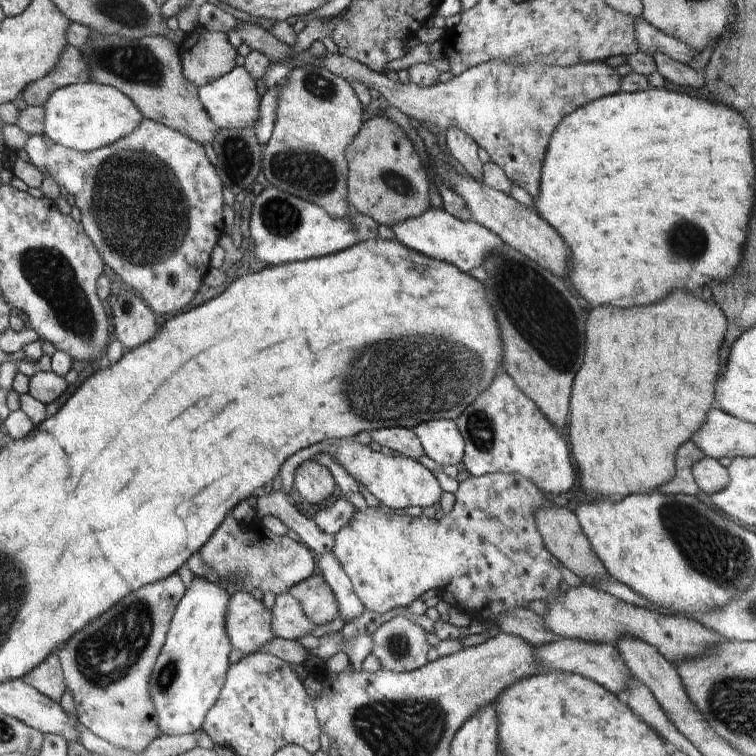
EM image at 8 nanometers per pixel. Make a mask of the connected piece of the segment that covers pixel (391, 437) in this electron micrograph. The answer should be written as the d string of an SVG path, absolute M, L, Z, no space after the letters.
M386 427L368 432L370 438L381 446L388 446L395 454L404 455L418 461L426 455L420 441L412 429L406 427Z

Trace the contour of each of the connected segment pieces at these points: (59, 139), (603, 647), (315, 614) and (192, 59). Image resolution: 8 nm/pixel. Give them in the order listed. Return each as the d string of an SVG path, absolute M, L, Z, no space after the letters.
M92 80L55 90L42 108L45 110L44 134L55 144L85 153L127 137L144 118L123 92Z
M561 638L535 648L535 659L539 666L539 674L548 671L579 674L592 682L597 682L616 696L627 691L631 679L634 678L618 649L608 643L589 643L578 639Z
M316 573L294 585L289 592L298 599L306 616L317 625L330 624L339 617L339 604L324 577Z
M199 28L189 35L182 35L178 47L183 73L196 88L218 80L236 67L235 60L238 53L228 41L226 33Z

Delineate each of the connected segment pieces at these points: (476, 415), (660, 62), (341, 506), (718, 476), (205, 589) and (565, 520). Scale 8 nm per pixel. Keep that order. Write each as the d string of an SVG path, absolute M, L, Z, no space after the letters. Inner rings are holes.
M502 366L497 369L490 386L455 421L465 442L463 463L473 477L490 473L520 473L548 494L564 494L574 486L576 474L570 462L568 446L562 438L562 431L550 424L534 401L515 385Z
M656 51L652 57L657 64L657 71L665 80L680 84L680 86L690 86L690 88L704 86L704 75L696 72L690 65L676 62L662 51Z
M336 497L317 509L308 508L308 516L321 531L335 535L343 526L349 524L355 507L344 497Z
M704 457L694 463L692 474L699 486L700 495L713 495L724 490L730 482L727 468L720 465L717 459Z
M195 576L177 604L149 680L161 734L180 736L200 730L206 713L220 696L231 665L229 656L234 650L225 623L231 599L226 587L210 576Z
M552 505L545 509L537 510L535 521L537 522L538 532L542 535L544 546L550 551L550 554L554 555L576 576L585 579L585 582L589 583L590 587L594 587L595 583L600 583L603 579L609 578L609 572L598 558L598 555L594 554L590 541L584 534L574 512L558 505Z

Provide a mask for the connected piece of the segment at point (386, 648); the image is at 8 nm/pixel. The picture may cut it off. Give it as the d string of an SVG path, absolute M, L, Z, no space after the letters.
M394 617L390 621L383 623L373 633L373 647L371 653L376 655L378 662L381 662L381 668L395 673L403 673L422 668L428 659L428 649L431 645L426 641L428 633L416 622L408 617Z

